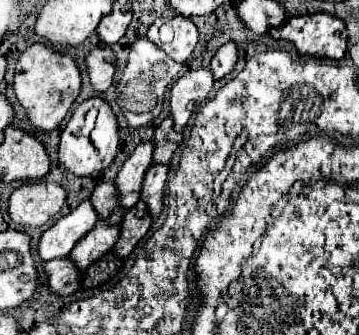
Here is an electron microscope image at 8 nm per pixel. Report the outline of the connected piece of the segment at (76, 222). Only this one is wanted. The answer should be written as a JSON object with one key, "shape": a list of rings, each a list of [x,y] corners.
{"shape":[[[83,201],[79,207],[75,207],[69,215],[61,217],[53,227],[49,227],[41,241],[39,241],[39,257],[43,261],[67,257],[71,249],[89,233],[95,223],[99,221],[99,215],[91,201]]]}

